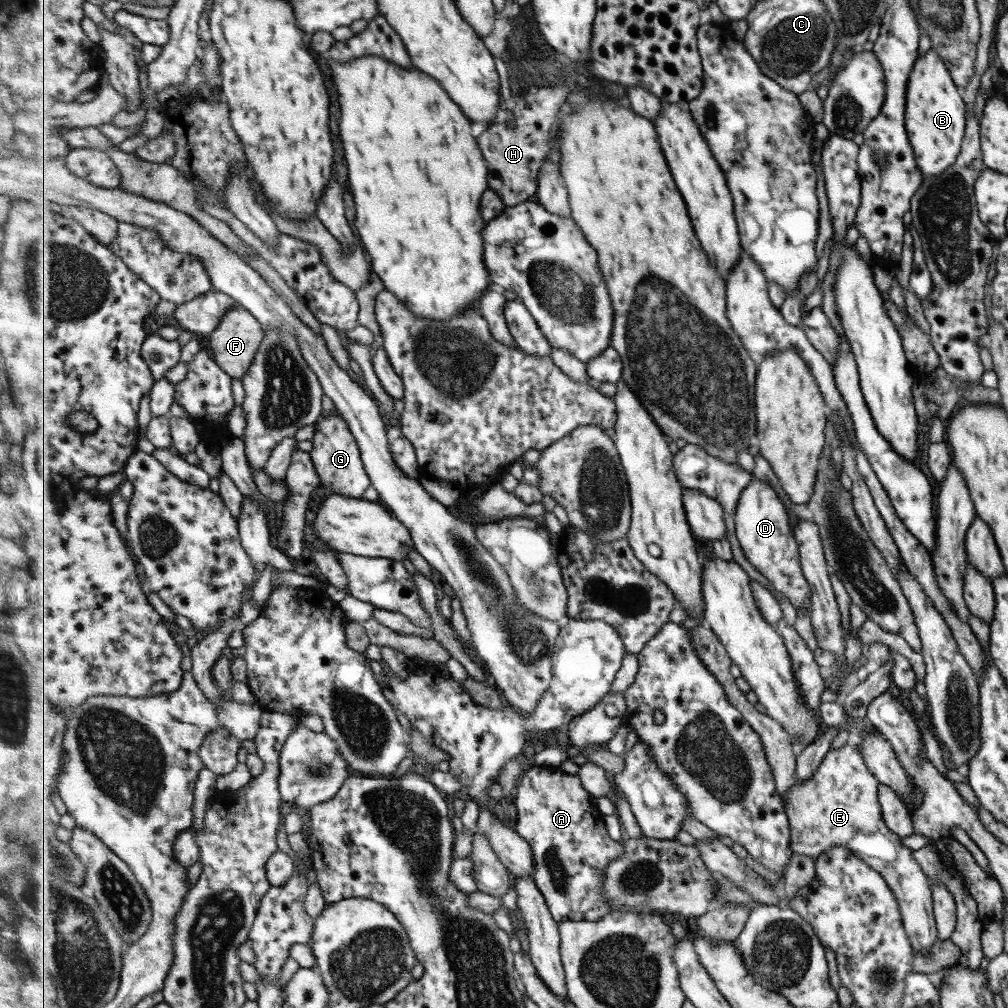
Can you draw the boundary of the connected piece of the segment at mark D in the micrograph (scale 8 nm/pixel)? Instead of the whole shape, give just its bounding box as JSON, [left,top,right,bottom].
[735,477,810,616]

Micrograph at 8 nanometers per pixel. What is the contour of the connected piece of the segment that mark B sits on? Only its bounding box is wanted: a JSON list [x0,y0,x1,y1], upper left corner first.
[904,49,966,178]

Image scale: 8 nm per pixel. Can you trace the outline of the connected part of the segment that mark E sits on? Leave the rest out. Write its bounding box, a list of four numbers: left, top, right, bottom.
[784,738,937,954]

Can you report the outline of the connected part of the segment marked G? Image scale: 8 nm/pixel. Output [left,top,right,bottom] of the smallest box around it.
[310,413,372,498]

